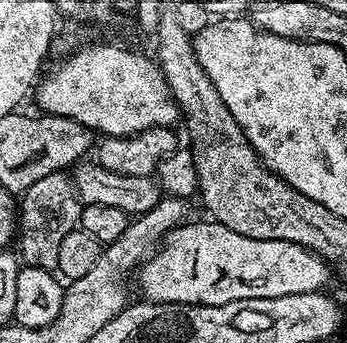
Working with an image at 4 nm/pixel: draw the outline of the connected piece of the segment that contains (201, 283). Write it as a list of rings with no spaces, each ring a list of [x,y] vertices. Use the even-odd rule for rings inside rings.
[[[192,221],[176,227],[174,231],[169,232],[165,236],[163,242],[158,246],[157,250],[141,264],[139,268],[139,279],[141,275],[141,291],[146,300],[150,303],[182,303],[183,305],[227,305],[231,301],[243,301],[244,299],[262,299],[263,297],[271,297],[278,299],[279,297],[287,297],[288,295],[302,295],[303,293],[311,293],[312,291],[320,291],[326,285],[329,279],[330,264],[324,259],[320,259],[315,253],[311,253],[303,245],[295,245],[291,241],[259,241],[255,237],[243,237],[243,233],[235,233],[235,229],[227,229],[227,225],[215,223],[212,221],[204,221],[205,223],[192,223]]]

